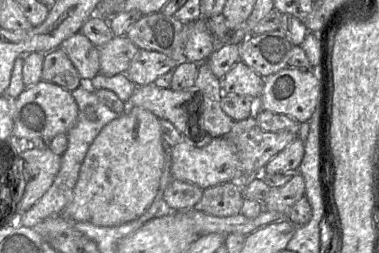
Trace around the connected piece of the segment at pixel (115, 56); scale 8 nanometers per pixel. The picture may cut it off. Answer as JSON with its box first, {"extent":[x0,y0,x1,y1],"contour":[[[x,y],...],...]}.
{"extent":[99,36,139,76],"contour":[[[127,36],[113,38],[99,47],[99,74],[114,76],[125,73],[139,48]]]}

